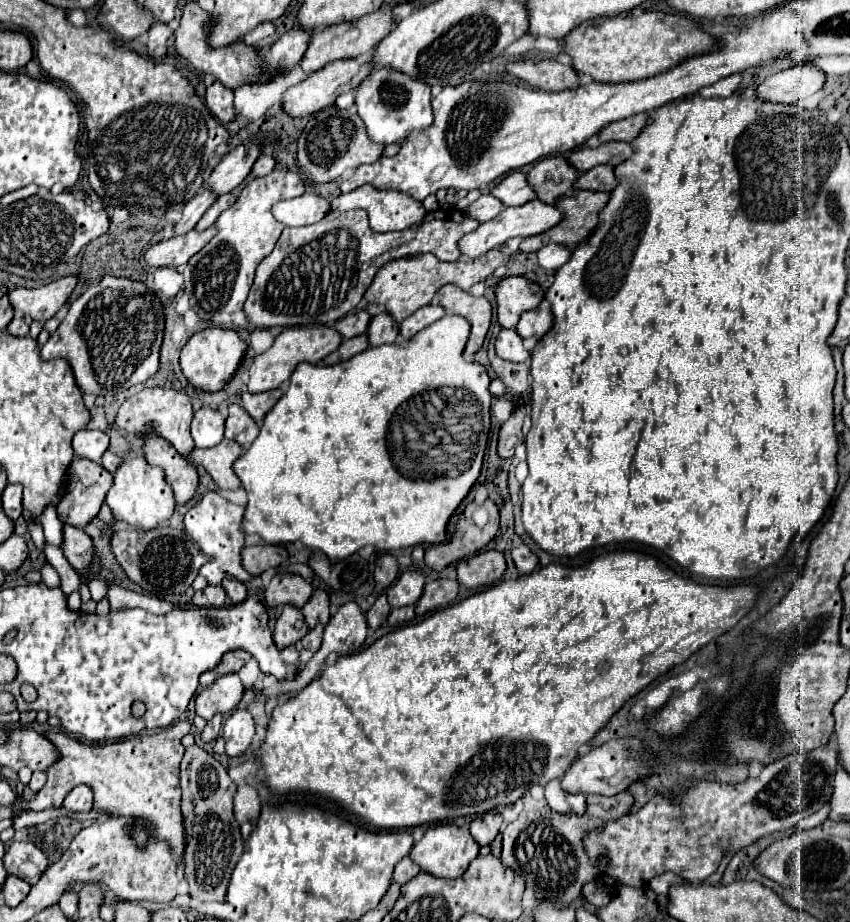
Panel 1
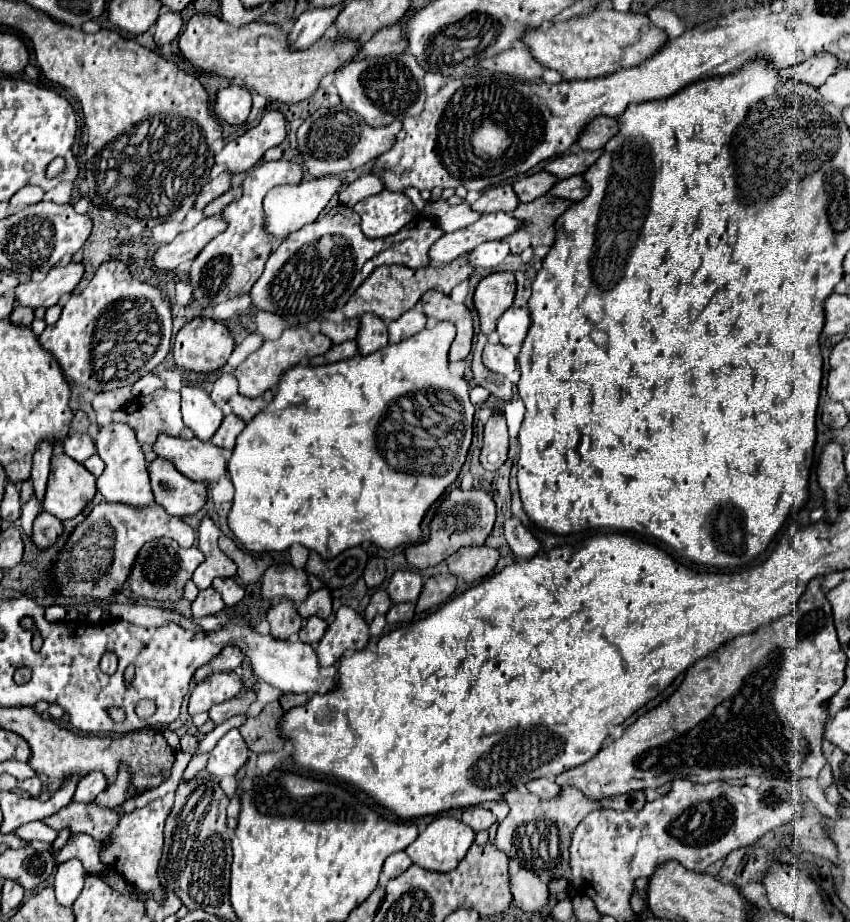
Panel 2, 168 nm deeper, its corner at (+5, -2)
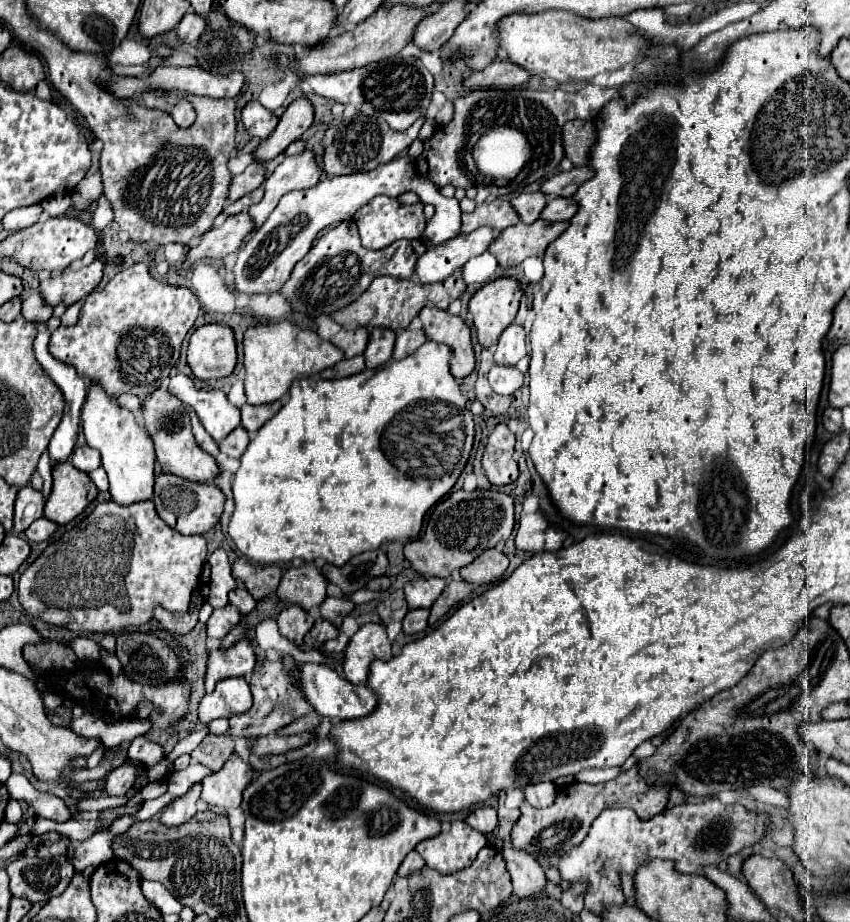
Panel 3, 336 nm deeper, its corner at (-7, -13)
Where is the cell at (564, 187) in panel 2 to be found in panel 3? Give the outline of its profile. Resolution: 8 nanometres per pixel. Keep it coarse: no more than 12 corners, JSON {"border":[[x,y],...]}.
{"border":[[571,197],[547,201],[541,219],[569,221],[579,205]]}

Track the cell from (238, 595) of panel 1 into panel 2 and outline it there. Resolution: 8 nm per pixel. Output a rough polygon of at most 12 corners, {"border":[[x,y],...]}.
{"border":[[215,578],[213,588],[225,606],[235,606],[245,594],[233,578]]}

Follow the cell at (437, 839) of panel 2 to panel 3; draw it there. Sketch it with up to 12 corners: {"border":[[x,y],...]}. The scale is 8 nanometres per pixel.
{"border":[[467,823],[415,849],[441,875],[467,869],[487,837]]}

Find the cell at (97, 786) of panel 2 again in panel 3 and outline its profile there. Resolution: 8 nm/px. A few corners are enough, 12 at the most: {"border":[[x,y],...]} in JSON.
{"border":[[123,763],[105,781],[105,795],[125,795],[141,763]]}

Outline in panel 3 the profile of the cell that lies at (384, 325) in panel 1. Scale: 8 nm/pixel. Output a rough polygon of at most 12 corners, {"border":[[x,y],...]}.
{"border":[[375,327],[365,349],[367,369],[393,357],[395,333]]}

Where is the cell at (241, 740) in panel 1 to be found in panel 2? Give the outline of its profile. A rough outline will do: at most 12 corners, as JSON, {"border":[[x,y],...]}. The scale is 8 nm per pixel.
{"border":[[233,728],[209,752],[205,770],[217,782],[247,762]]}

